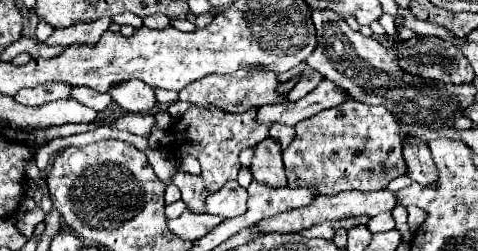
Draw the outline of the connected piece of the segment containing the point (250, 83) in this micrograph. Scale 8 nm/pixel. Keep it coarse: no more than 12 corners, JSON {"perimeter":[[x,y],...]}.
{"perimeter":[[209,74],[181,90],[181,102],[245,112],[287,102],[277,76]]}

